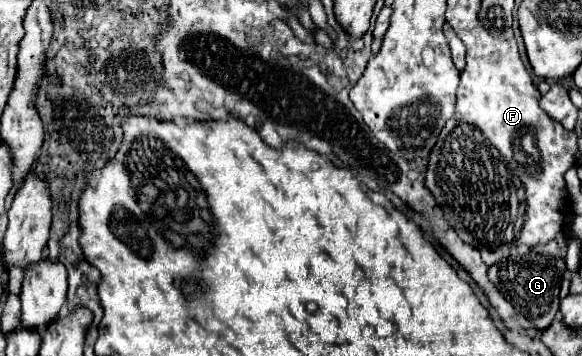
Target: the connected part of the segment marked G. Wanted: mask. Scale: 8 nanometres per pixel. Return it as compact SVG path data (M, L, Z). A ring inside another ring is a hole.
M530 250L520 258L502 258L488 268L490 282L498 286L504 298L512 302L512 306L516 306L516 310L520 310L520 314L524 314L540 330L548 328L558 312L558 304L560 304L558 292L560 292L560 282L564 272L566 272L564 258L556 258L536 250Z

